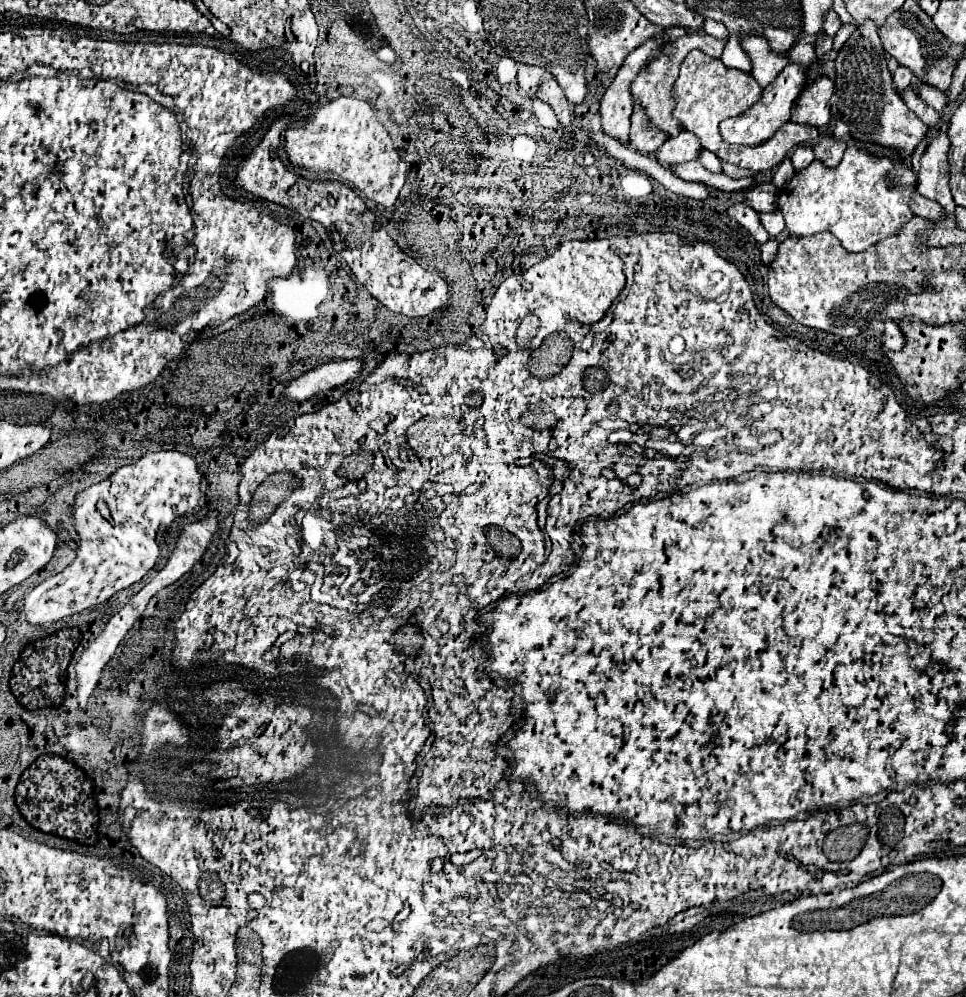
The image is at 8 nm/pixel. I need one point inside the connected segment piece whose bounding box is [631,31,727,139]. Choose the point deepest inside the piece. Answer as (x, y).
(651, 89)

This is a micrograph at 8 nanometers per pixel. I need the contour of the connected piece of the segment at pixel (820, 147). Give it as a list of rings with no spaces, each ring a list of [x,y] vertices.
[[[823,137],[823,139],[813,147],[813,153],[815,153],[815,159],[821,161],[823,165],[835,167],[835,165],[839,165],[845,149],[847,149],[847,143],[845,143],[845,141],[835,139],[835,137]]]

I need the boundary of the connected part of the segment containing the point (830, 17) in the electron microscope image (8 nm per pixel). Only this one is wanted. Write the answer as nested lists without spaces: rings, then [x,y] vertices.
[[[835,11],[827,13],[827,17],[825,17],[825,23],[823,23],[823,29],[825,29],[825,33],[827,33],[829,37],[835,37],[835,33],[839,31],[839,27],[841,27],[841,21],[839,21],[837,13],[835,13]]]

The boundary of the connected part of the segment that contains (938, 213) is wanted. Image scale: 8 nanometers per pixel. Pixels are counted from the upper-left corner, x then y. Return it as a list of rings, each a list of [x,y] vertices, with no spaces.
[[[919,193],[915,195],[915,199],[911,199],[911,211],[913,211],[917,217],[931,219],[931,221],[937,221],[937,217],[943,217],[941,207],[935,205],[935,201],[929,201],[929,199],[919,197]]]

